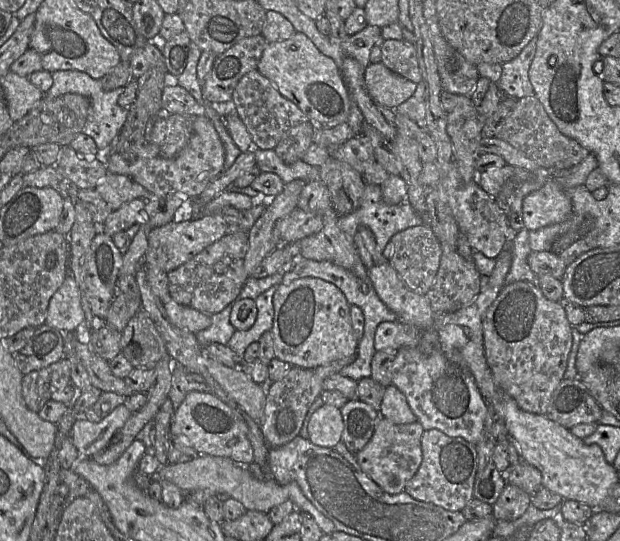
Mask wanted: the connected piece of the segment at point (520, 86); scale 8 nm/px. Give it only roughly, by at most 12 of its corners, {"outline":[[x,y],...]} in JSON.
{"outline":[[534,37],[502,64],[497,87],[514,98],[534,96],[528,72]]}

